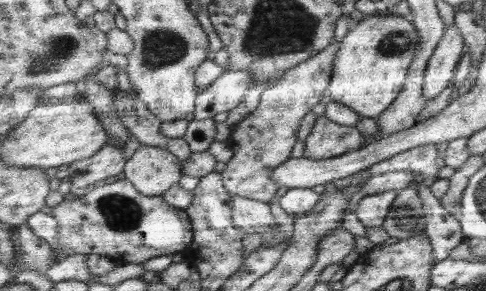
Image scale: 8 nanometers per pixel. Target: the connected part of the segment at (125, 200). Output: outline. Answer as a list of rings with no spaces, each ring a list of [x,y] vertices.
[[[127,179],[89,188],[84,196],[53,207],[52,214],[59,220],[60,246],[52,244],[57,263],[78,254],[100,254],[112,260],[115,266],[140,265],[172,252],[180,254],[193,243],[191,218],[186,214],[182,230],[182,209],[164,204],[161,195],[141,194]]]

